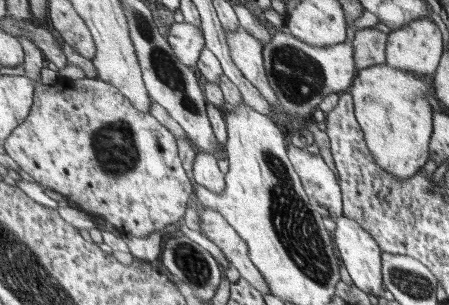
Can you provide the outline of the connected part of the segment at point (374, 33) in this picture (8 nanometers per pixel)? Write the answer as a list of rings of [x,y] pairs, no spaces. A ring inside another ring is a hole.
[[[375,27],[350,31],[354,58],[360,70],[374,65],[386,65],[389,34]]]

